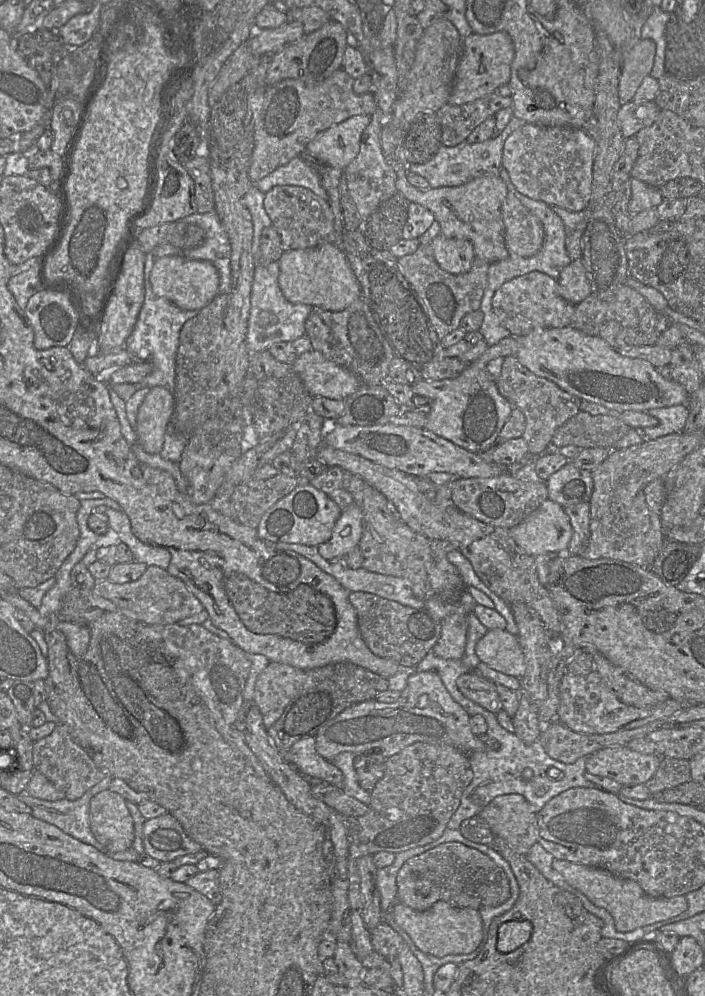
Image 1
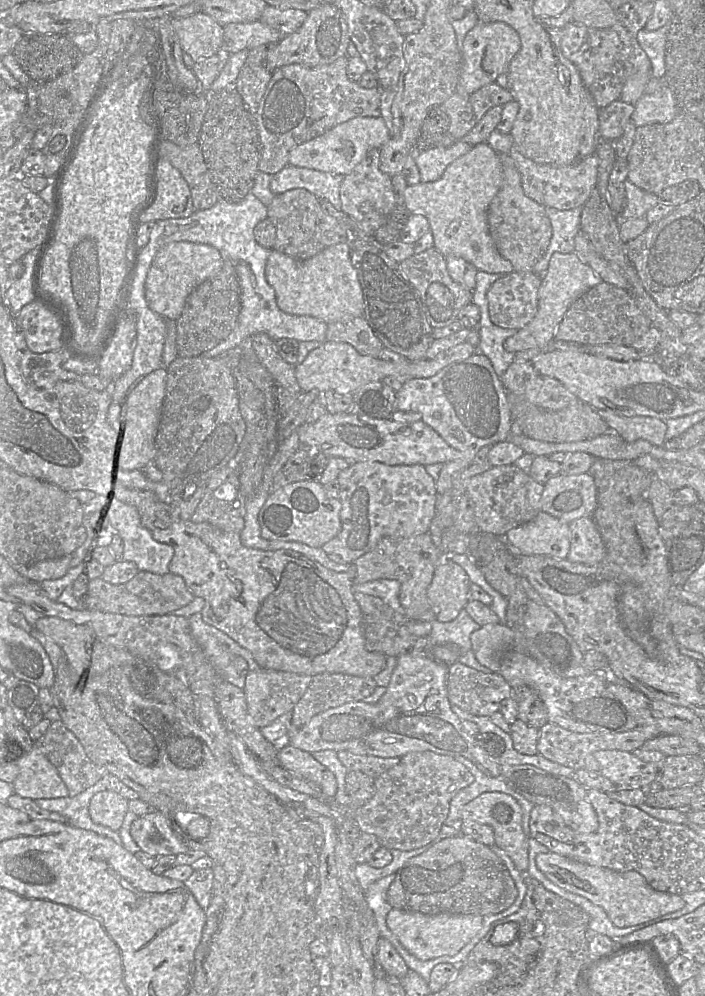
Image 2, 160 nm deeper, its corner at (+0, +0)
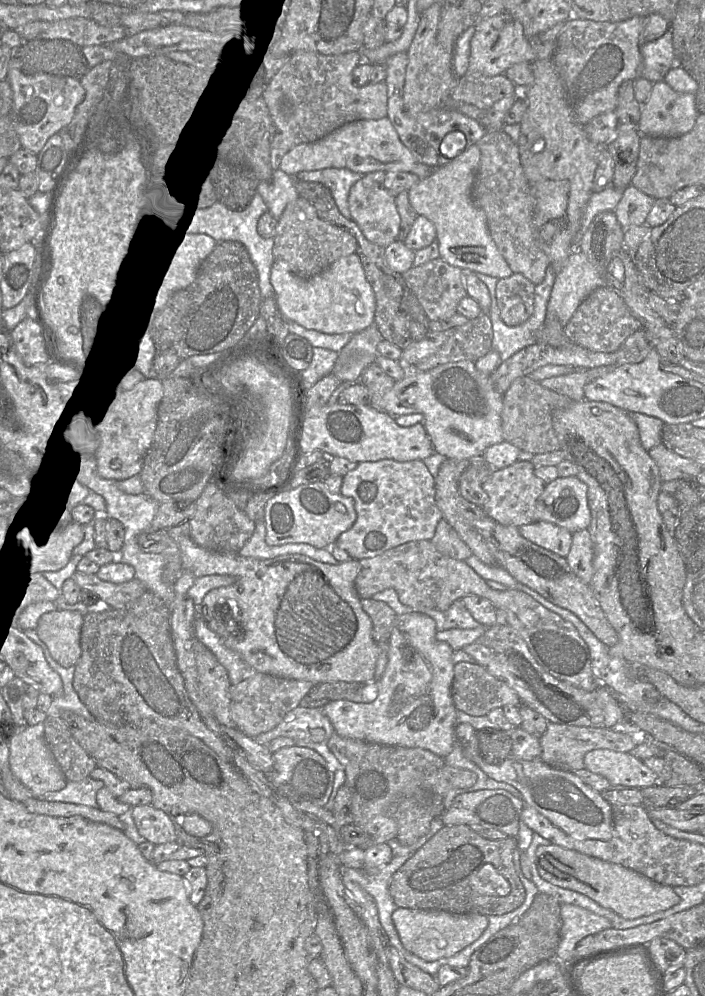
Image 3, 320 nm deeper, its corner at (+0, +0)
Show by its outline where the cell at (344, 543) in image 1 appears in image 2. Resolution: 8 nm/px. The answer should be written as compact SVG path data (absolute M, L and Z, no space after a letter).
M364 461L352 463L337 479L342 504L341 530L321 548L354 563L384 537L408 538L428 533L436 515L437 489L435 480L423 465L388 465Z

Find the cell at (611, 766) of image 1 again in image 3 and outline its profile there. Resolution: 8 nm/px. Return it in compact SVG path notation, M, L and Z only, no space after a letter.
M594 749L585 754L584 766L605 777L610 785L645 788L659 783L657 774L629 752Z

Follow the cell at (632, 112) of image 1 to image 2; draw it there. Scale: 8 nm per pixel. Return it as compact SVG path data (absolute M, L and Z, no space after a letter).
M621 99L599 110L599 133L603 140L614 142L620 138L634 113L635 105Z

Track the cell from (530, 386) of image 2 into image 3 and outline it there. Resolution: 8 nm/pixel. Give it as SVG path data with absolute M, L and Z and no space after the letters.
M600 366L591 369L574 369L568 374L551 377L539 382L543 387L565 395L572 401L584 398L584 387L593 380L606 375L612 366Z

